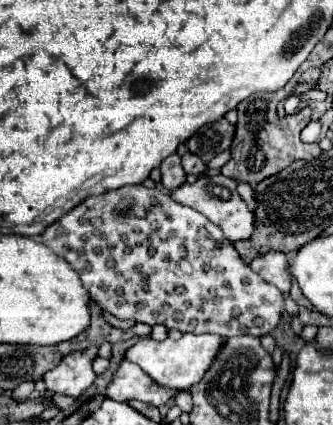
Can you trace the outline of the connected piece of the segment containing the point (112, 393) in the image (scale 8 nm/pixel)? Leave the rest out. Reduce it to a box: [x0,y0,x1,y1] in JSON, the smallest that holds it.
[106,361,174,405]

